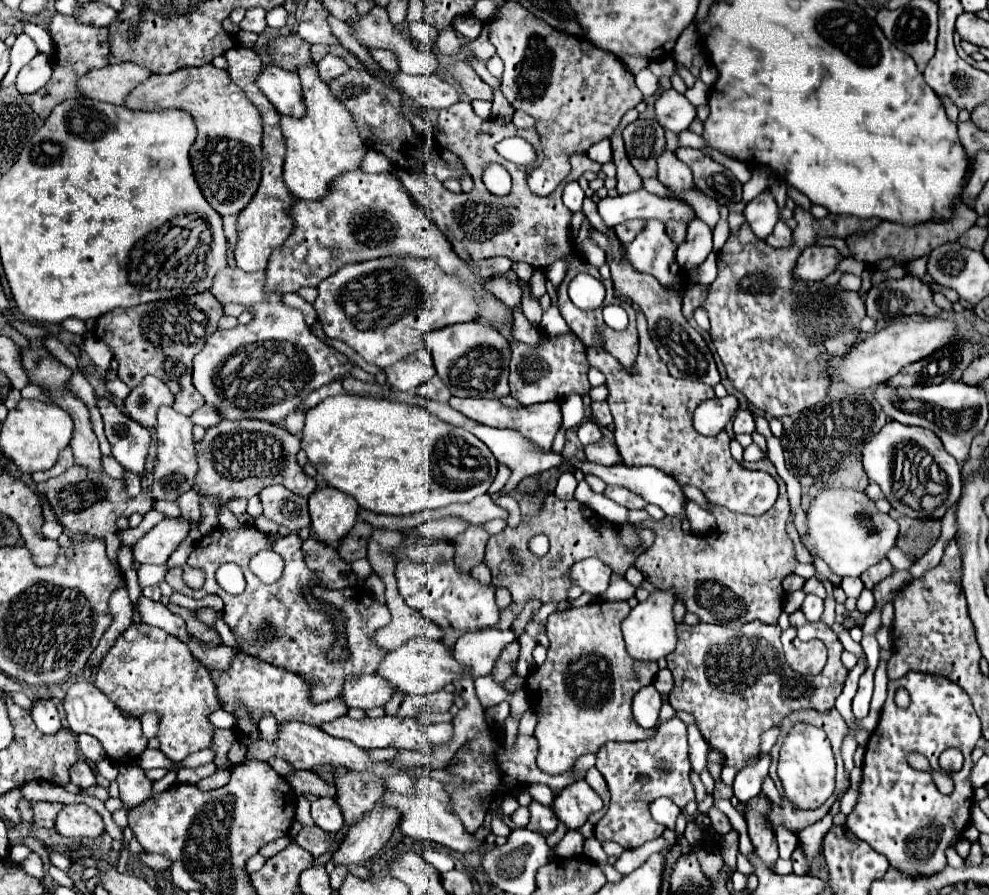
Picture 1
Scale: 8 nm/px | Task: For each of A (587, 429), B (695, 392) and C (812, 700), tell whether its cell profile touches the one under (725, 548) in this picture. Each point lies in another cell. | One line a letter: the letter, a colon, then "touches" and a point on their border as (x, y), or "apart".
A: apart
B: touches (750, 514)
C: touches (740, 626)

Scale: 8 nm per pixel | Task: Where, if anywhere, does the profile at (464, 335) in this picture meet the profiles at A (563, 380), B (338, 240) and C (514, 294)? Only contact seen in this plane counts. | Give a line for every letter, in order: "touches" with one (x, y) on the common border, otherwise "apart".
A: touches (508, 368)
B: touches (487, 322)
C: apart

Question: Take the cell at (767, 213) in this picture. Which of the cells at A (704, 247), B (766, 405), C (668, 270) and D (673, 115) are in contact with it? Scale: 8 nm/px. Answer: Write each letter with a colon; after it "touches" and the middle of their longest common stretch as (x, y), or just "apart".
A: apart
B: touches (753, 231)
C: apart
D: apart

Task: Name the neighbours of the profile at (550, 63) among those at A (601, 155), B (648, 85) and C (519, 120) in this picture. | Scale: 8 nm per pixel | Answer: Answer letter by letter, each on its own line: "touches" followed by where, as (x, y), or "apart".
A: touches (596, 142)
B: touches (637, 86)
C: touches (528, 114)

